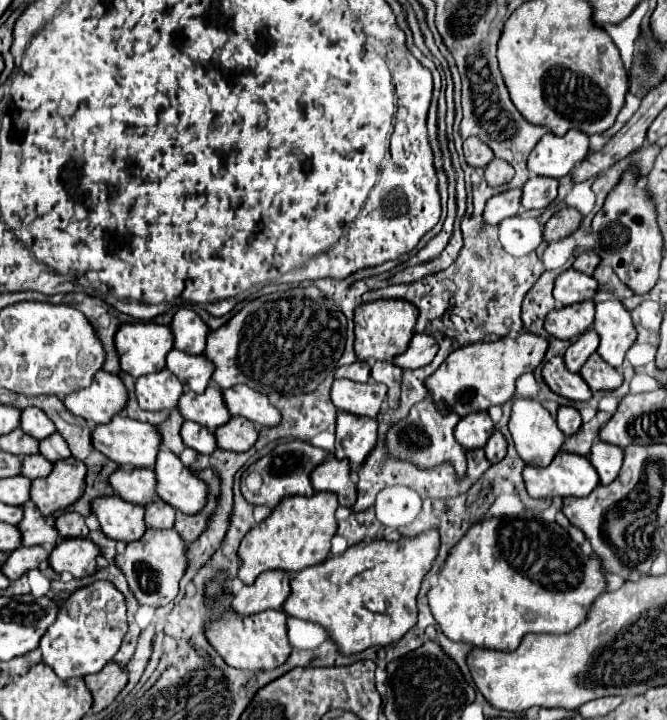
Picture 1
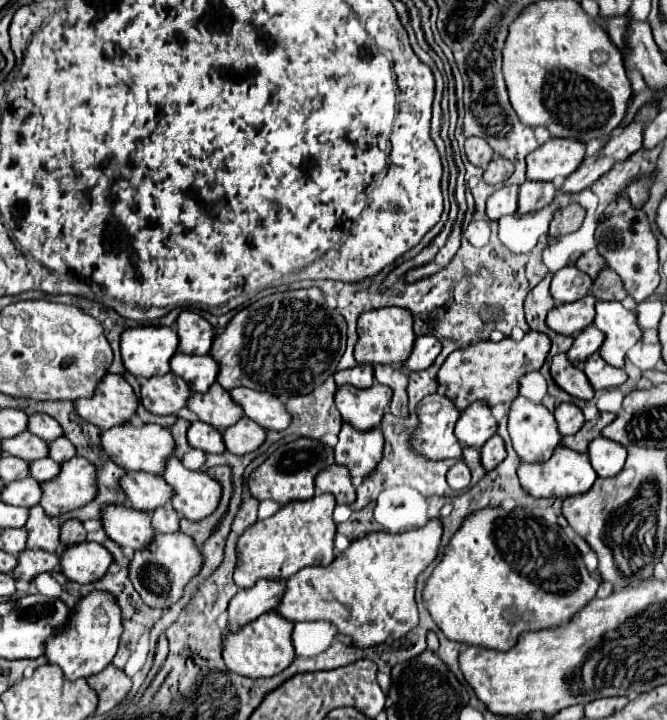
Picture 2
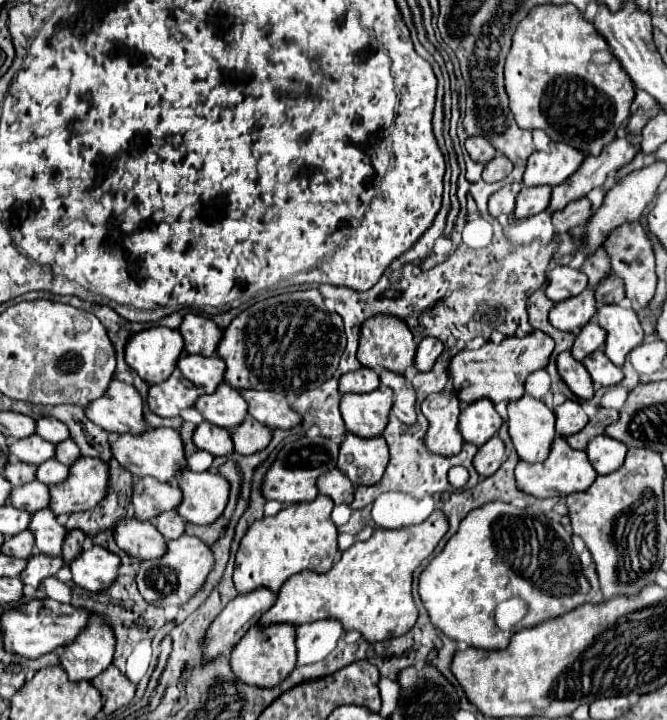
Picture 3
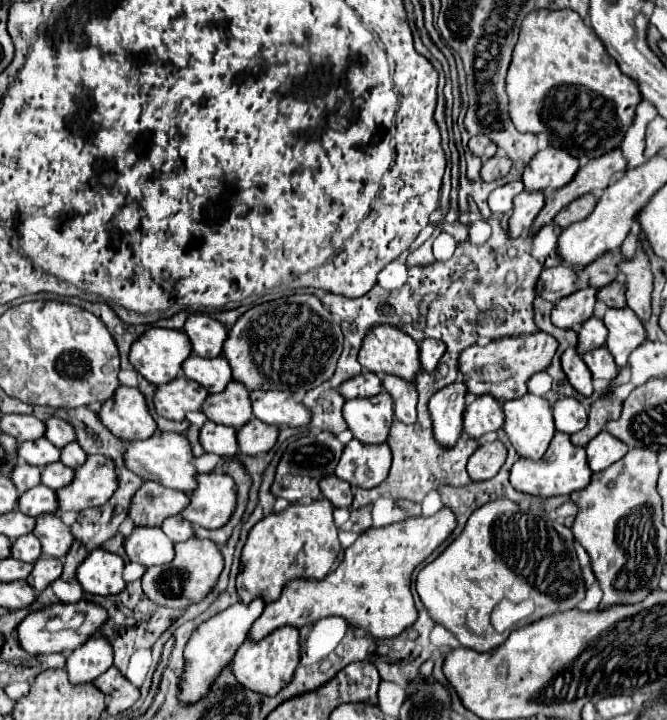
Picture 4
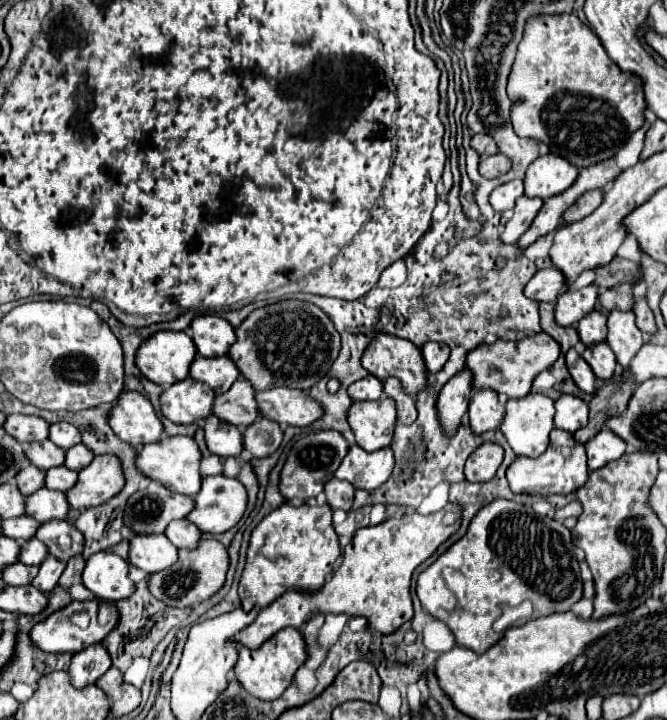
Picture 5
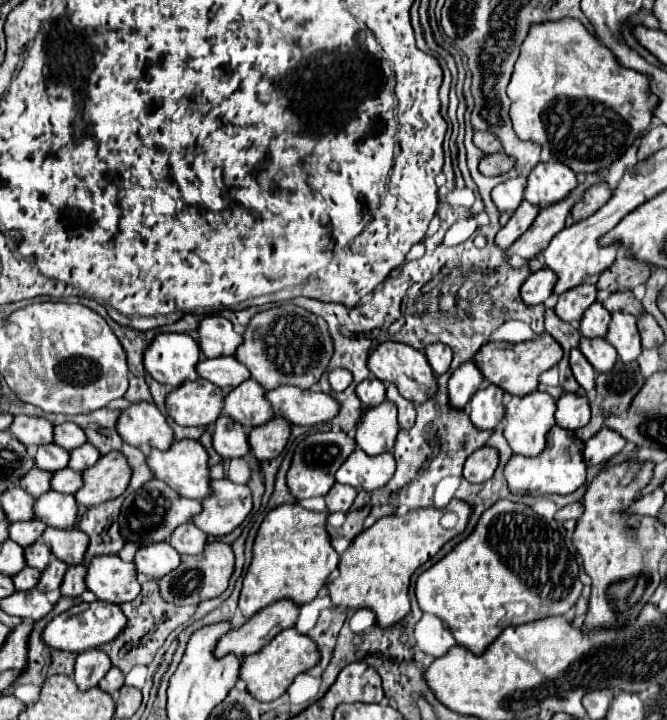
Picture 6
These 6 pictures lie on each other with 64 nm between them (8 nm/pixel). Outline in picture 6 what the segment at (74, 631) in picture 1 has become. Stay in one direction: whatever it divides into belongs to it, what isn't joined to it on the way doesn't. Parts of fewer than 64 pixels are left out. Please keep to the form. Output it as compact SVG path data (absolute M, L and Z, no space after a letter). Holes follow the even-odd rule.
M86 650L78 654L76 668L74 668L74 680L80 690L90 690L98 686L98 682L106 676L110 670L110 658L102 650Z

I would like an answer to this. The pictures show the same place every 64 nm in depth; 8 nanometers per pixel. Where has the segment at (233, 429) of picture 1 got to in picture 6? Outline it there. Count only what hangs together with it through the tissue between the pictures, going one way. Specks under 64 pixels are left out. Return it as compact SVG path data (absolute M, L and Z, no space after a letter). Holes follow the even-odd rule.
M276 418L270 424L258 426L250 430L250 446L252 454L258 460L272 460L282 454L288 438L290 438L292 424L284 418Z

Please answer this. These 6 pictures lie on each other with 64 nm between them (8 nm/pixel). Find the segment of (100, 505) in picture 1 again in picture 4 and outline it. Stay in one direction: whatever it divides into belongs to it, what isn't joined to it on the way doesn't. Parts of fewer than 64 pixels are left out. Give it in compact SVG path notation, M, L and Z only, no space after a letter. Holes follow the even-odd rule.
M134 528L124 540L130 562L138 562L144 568L162 566L174 560L174 544L160 528Z

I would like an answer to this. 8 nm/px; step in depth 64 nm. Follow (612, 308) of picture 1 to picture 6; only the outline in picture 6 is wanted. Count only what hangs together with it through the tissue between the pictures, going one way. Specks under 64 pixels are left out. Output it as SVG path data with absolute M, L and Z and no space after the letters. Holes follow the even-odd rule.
M614 312L606 340L616 348L618 358L622 362L634 362L642 352L640 334L636 328L636 316Z

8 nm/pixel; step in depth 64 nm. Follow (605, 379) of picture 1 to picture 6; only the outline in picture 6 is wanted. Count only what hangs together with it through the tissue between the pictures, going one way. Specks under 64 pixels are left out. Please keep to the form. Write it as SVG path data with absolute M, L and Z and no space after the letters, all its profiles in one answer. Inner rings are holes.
M580 338L580 352L590 360L596 372L608 372L616 362L616 350L606 338Z

